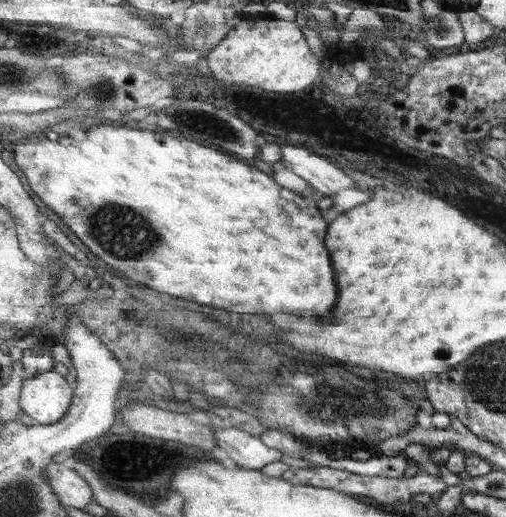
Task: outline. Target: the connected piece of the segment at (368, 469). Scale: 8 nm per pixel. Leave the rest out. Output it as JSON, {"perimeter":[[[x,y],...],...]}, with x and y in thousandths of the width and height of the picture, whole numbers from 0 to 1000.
{"perimeter":[[[792,878],[783,884],[737,882],[727,890],[704,890],[696,884],[652,890],[652,905],[684,909],[709,921],[735,921],[755,925],[794,925],[804,913],[804,886]]]}

